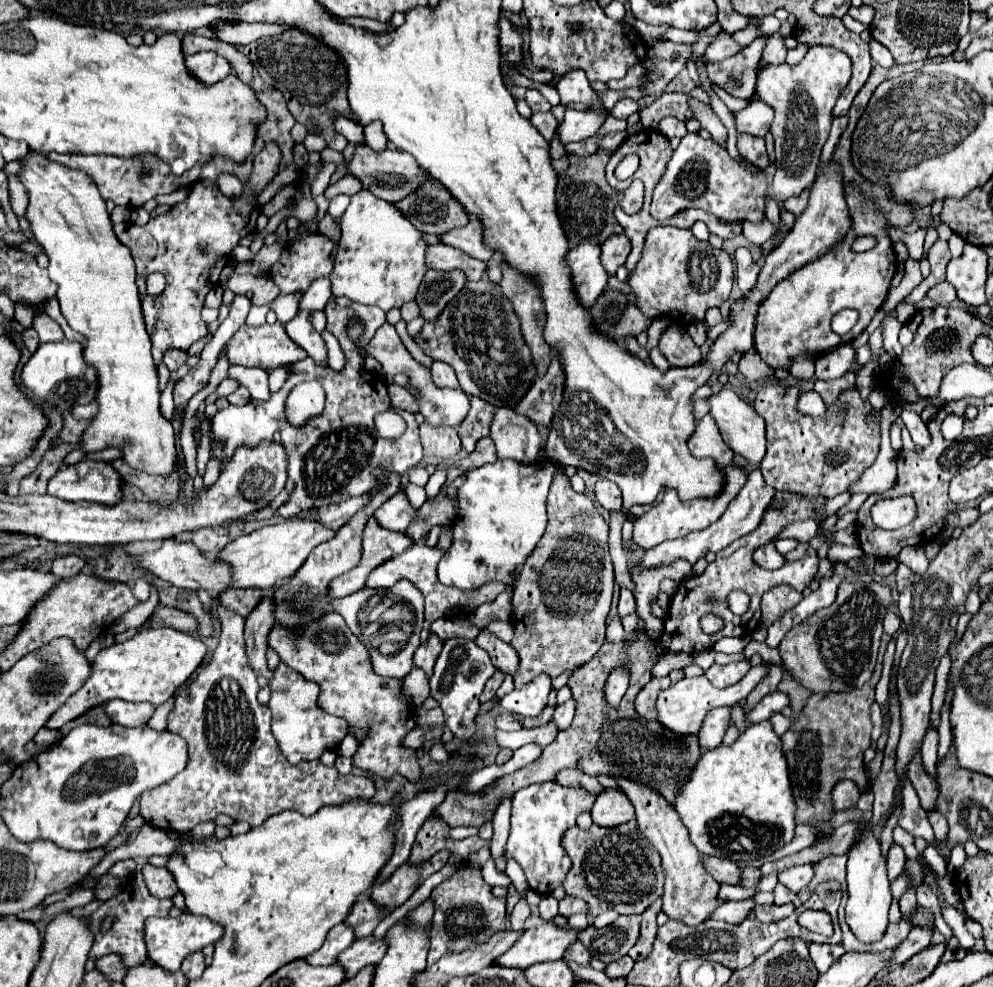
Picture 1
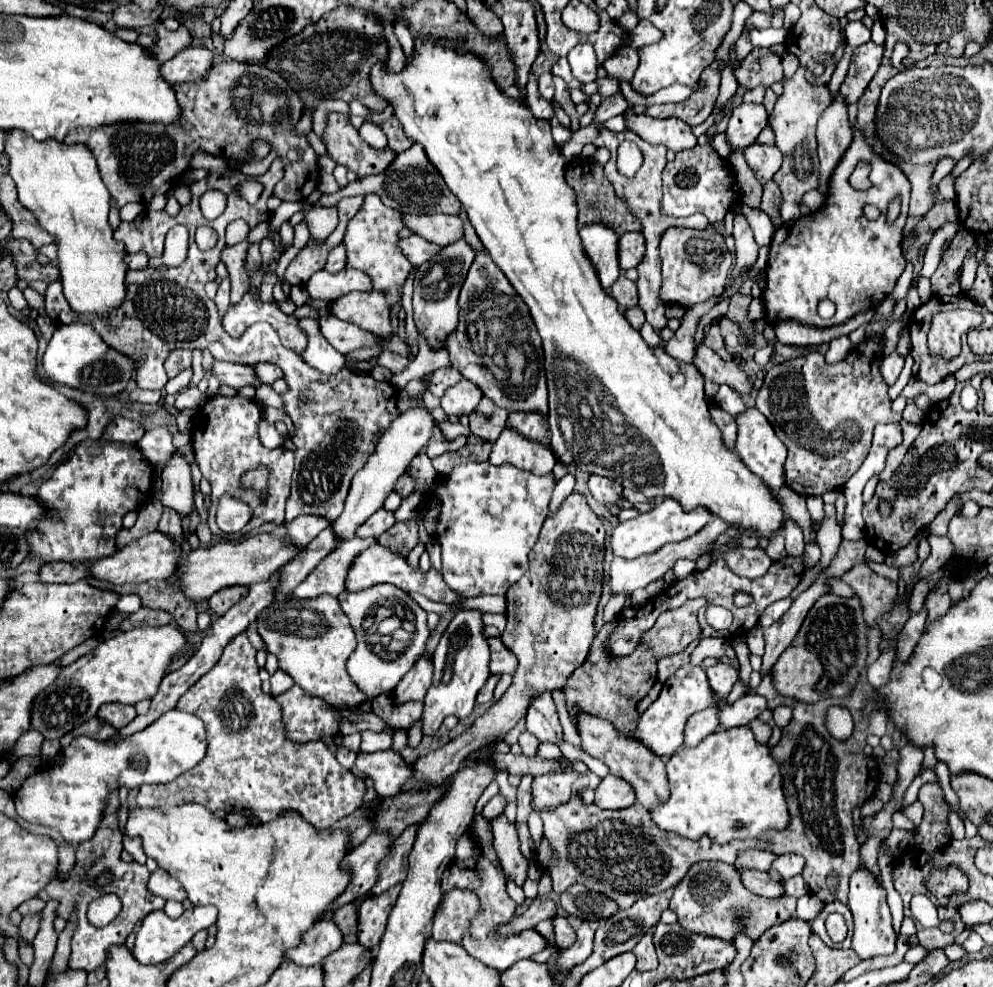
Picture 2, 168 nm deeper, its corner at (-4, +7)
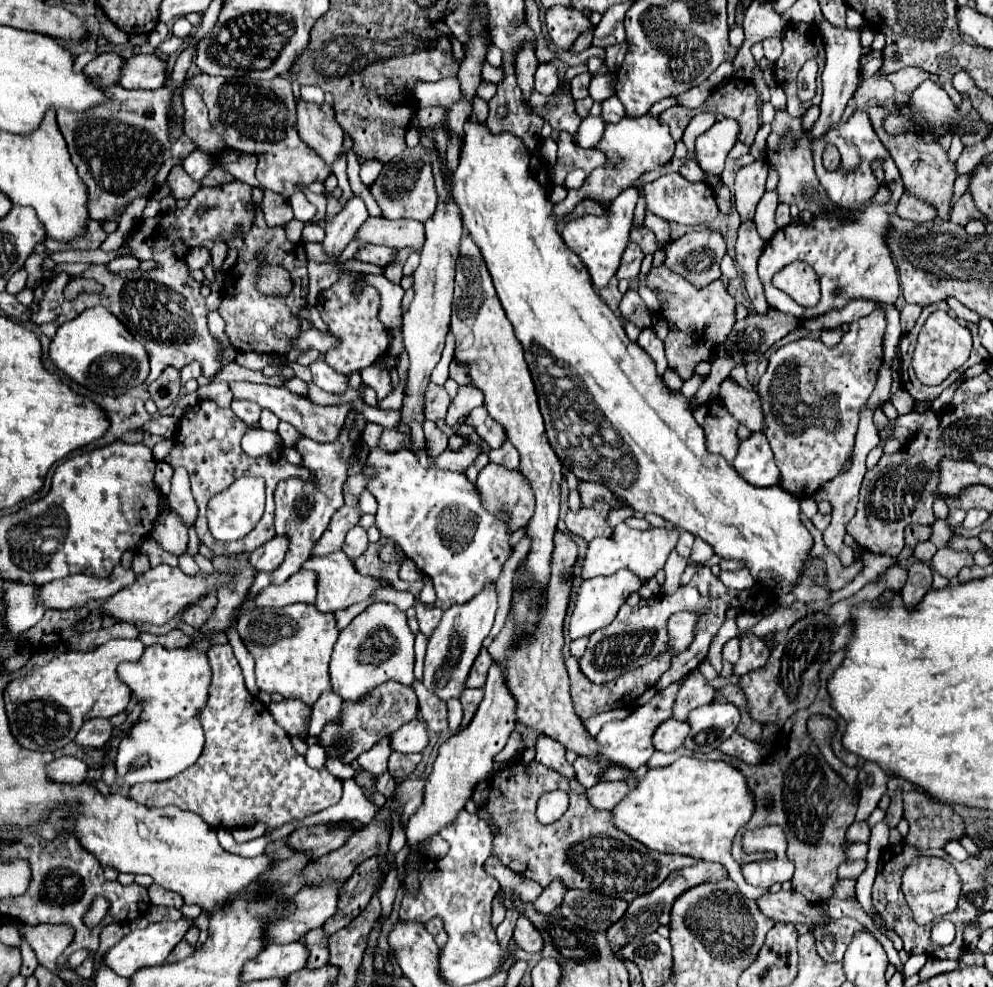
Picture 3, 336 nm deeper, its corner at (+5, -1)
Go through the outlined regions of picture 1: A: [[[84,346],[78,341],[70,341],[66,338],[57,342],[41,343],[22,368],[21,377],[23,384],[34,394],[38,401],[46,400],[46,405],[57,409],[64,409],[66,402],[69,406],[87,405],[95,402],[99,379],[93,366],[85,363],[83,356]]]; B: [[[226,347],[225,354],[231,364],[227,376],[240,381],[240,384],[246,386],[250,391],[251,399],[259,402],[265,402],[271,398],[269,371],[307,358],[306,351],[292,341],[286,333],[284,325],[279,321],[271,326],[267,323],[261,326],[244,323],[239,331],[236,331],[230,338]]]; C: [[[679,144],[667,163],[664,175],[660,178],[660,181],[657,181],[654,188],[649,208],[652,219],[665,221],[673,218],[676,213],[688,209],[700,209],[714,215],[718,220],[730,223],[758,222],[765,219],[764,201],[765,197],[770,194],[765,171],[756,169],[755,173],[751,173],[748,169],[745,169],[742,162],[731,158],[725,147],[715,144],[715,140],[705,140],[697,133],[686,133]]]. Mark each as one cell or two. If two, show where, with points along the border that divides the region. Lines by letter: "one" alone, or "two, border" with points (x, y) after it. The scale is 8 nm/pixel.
A: one
B: two, border (231, 365), (256, 366), (268, 371)
C: one

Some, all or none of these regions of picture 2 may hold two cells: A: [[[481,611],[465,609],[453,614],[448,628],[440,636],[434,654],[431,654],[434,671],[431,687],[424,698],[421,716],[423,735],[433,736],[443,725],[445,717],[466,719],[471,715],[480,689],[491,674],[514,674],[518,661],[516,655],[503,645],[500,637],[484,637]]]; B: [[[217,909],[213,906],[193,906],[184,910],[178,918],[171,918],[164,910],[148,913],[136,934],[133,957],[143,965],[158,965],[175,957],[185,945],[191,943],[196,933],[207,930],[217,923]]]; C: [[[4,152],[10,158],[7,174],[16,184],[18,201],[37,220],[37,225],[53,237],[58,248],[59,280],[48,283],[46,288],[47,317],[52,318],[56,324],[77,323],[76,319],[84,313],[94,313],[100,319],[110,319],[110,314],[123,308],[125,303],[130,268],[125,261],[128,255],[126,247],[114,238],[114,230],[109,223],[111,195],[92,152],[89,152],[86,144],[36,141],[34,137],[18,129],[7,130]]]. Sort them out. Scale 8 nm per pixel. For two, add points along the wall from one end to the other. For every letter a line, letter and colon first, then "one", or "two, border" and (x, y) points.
A: two, border (487, 639), (490, 649), (488, 664), (490, 674)
B: one
C: two, border (59, 279), (63, 297), (69, 307), (79, 315)

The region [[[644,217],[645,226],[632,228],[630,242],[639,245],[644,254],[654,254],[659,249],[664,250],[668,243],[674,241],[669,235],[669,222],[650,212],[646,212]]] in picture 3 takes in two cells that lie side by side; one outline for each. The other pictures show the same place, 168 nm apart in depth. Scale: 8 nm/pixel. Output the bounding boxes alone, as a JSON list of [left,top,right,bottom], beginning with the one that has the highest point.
[[645,212,670,243],[630,226,674,254]]

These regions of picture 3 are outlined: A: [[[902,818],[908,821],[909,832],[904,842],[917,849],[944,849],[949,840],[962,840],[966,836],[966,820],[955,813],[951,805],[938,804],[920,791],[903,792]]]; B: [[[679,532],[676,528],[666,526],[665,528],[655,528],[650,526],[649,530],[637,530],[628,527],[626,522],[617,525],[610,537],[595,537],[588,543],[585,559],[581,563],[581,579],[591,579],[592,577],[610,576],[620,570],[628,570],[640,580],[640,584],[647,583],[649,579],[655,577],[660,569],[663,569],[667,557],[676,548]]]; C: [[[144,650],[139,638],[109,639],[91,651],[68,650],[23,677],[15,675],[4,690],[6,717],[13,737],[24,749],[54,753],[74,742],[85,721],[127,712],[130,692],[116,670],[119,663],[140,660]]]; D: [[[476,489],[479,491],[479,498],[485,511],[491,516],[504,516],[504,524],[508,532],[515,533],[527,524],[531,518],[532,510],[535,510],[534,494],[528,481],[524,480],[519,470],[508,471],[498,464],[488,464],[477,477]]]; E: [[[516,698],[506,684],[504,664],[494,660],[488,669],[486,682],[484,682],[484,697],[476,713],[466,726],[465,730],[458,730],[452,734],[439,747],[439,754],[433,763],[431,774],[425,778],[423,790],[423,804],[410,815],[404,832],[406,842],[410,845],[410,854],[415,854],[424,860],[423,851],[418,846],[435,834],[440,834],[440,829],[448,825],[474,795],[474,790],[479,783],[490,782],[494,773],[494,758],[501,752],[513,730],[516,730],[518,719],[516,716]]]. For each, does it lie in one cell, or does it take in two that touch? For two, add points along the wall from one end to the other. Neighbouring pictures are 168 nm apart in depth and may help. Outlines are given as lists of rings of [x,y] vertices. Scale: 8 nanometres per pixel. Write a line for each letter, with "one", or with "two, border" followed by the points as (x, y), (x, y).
A: one
B: one
C: one
D: one
E: one

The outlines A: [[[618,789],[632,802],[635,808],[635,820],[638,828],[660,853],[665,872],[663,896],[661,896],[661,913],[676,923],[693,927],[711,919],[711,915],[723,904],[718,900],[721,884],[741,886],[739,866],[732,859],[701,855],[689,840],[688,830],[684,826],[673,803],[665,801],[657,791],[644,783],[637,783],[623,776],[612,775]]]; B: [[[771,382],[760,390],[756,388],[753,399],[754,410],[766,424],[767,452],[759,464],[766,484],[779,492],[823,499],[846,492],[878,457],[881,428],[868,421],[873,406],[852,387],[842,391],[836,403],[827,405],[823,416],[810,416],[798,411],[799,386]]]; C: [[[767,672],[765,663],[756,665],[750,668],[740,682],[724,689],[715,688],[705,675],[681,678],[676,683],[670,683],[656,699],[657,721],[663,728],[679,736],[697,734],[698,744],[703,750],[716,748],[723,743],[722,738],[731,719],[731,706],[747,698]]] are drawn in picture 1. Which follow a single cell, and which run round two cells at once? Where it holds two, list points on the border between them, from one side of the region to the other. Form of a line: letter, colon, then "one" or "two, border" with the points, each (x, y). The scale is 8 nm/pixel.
A: two, border (701, 855), (700, 859), (703, 866), (720, 884)
B: one
C: two, border (730, 707), (713, 707), (703, 717), (697, 733)

